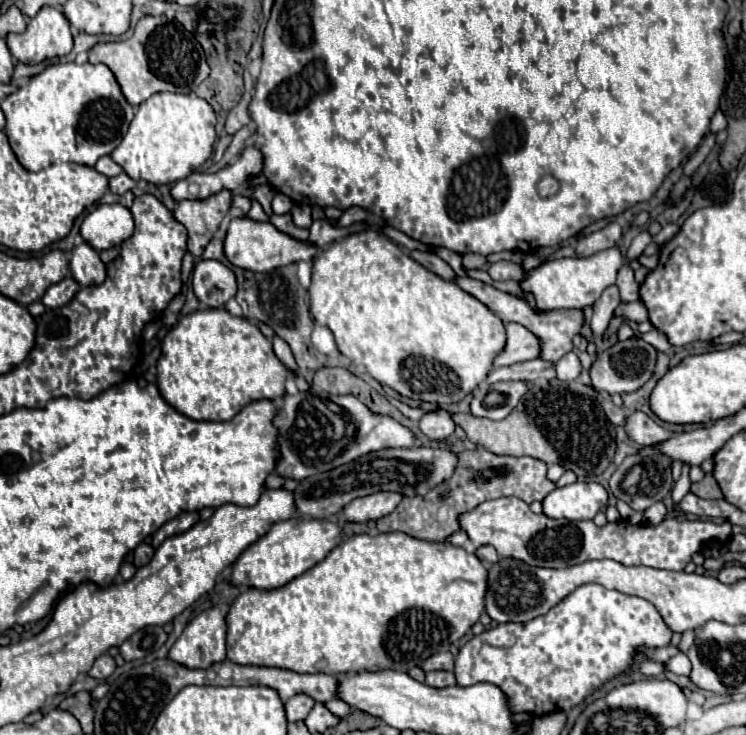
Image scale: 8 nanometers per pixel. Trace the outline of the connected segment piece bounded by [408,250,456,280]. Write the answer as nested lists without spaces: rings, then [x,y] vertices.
[[[410,250],[408,252],[416,262],[420,262],[422,266],[426,266],[428,270],[432,270],[434,274],[438,274],[438,276],[442,276],[444,280],[454,280],[454,270],[440,258],[440,256],[436,256],[434,252],[422,252],[422,250]]]

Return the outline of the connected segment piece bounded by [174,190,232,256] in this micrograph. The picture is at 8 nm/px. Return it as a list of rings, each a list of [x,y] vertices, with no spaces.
[[[220,190],[218,194],[212,194],[210,198],[204,198],[204,200],[182,200],[178,204],[178,208],[174,210],[174,218],[186,226],[186,230],[188,230],[188,250],[192,250],[194,256],[202,256],[206,244],[212,240],[220,222],[228,214],[230,204],[232,204],[232,192],[230,190]]]

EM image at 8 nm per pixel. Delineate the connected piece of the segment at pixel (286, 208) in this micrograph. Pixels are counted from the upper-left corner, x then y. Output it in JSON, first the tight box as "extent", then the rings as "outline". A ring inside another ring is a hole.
{"extent":[271,192,293,214],"outline":[[[278,192],[271,204],[274,214],[285,214],[290,212],[293,202],[284,194]]]}

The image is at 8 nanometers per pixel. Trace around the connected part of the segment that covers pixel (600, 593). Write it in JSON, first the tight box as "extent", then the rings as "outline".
{"extent":[454,584,672,716],"outline":[[[586,584],[570,592],[542,618],[534,618],[528,624],[498,624],[474,636],[460,648],[454,674],[460,686],[472,686],[478,682],[500,686],[510,698],[512,712],[526,712],[532,716],[542,716],[556,710],[568,712],[614,676],[630,674],[632,668],[638,668],[646,660],[646,650],[668,646],[670,638],[672,630],[666,626],[666,622],[662,622],[662,616],[652,602],[638,596],[622,594],[618,590],[608,590],[600,584]]]}

